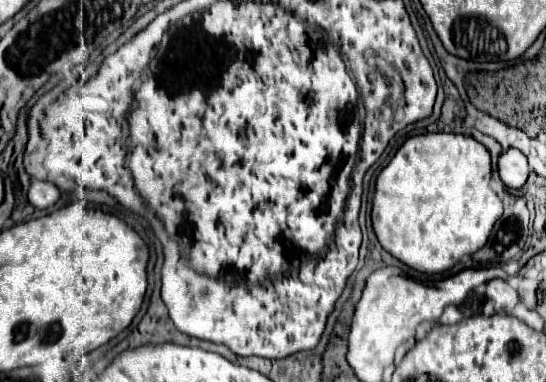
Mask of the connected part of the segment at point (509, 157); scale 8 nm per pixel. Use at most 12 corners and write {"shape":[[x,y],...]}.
{"shape":[[502,152],[498,172],[508,188],[520,190],[530,174],[526,156]]}

